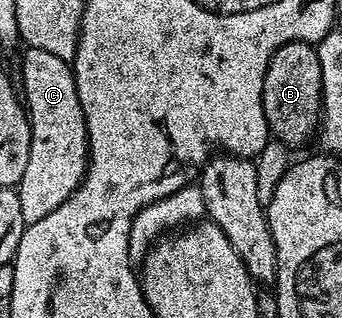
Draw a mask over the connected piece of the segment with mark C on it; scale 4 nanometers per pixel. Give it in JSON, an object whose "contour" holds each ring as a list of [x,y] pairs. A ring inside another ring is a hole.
{"contour":[[[39,47],[26,48],[20,64],[20,90],[32,134],[27,169],[16,186],[26,224],[46,218],[78,188],[86,173],[87,126],[69,61]]]}

